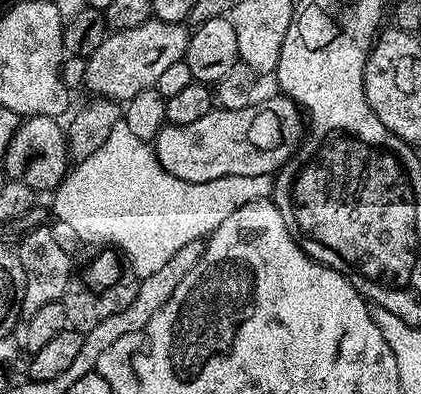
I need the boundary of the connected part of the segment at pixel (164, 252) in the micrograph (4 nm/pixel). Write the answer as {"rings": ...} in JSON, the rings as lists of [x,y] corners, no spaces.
{"rings":[[[120,121],[114,124],[114,128],[110,132],[110,136],[102,144],[102,148],[98,148],[98,152],[94,152],[94,156],[88,156],[86,160],[77,163],[65,178],[60,181],[59,186],[56,187],[52,198],[52,210],[81,238],[84,242],[104,242],[100,244],[107,244],[109,247],[115,248],[123,257],[127,258],[128,263],[132,265],[132,270],[135,272],[137,279],[143,279],[150,276],[151,273],[157,272],[158,268],[163,268],[169,263],[170,258],[176,252],[181,251],[190,241],[198,241],[200,239],[207,239],[208,235],[213,230],[218,228],[218,224],[222,224],[222,220],[226,220],[226,216],[230,216],[230,212],[238,212],[238,208],[242,208],[251,202],[258,202],[266,200],[271,197],[273,177],[268,175],[266,177],[246,177],[243,180],[235,180],[233,178],[219,178],[210,180],[209,182],[187,182],[180,180],[164,170],[162,164],[156,159],[155,149],[149,143],[138,140],[138,136],[134,136],[134,132],[130,132],[130,128],[126,128],[126,124]]]}

